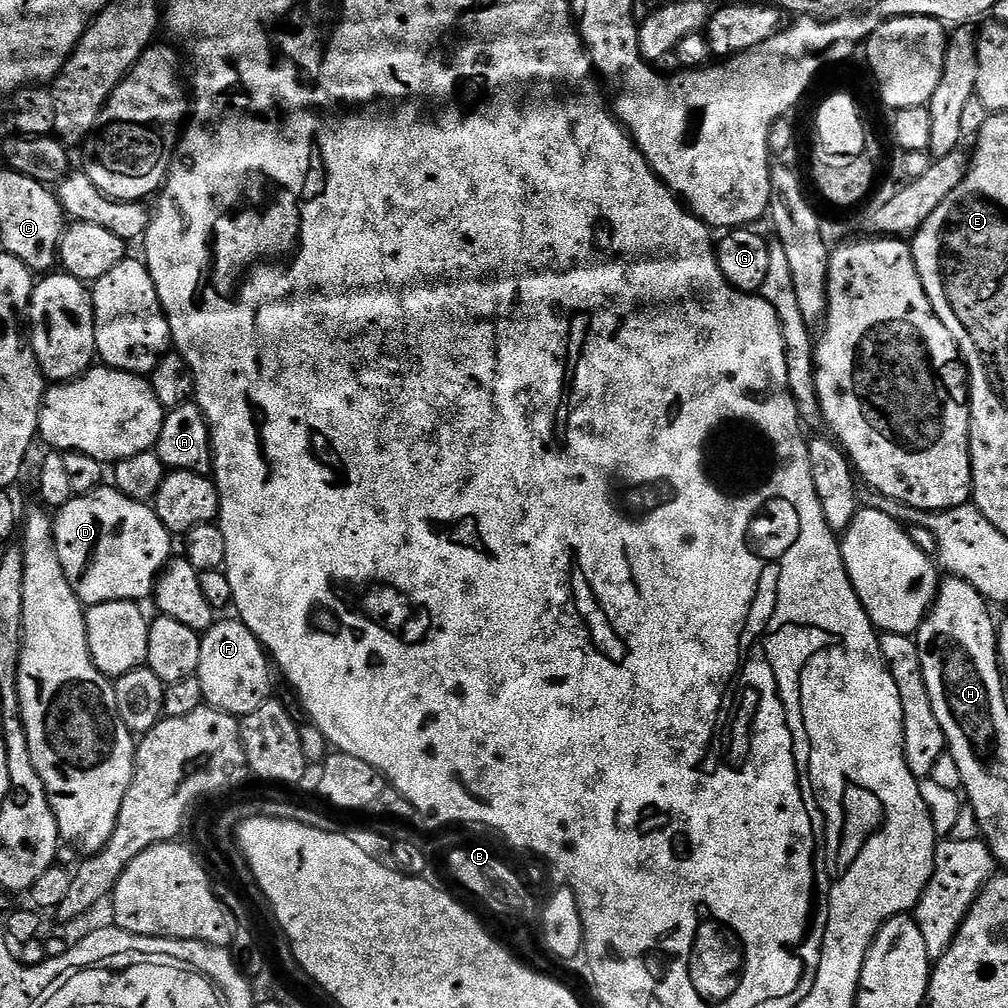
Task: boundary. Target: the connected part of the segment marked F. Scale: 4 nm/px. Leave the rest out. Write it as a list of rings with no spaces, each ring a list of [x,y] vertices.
[[[239,618],[217,619],[200,638],[202,658],[195,676],[202,682],[205,705],[228,712],[237,718],[254,714],[258,706],[273,695],[273,665],[264,645]]]

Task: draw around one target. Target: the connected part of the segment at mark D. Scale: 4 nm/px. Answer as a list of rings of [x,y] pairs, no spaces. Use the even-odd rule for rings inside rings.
[[[101,486],[93,492],[87,492],[85,496],[73,496],[70,502],[66,502],[66,506],[55,513],[52,529],[56,549],[70,586],[85,606],[119,600],[144,602],[147,596],[149,599],[155,593],[161,572],[174,556],[173,533],[162,526],[155,507],[149,506],[143,500],[126,498],[126,494],[122,494],[114,486]]]

